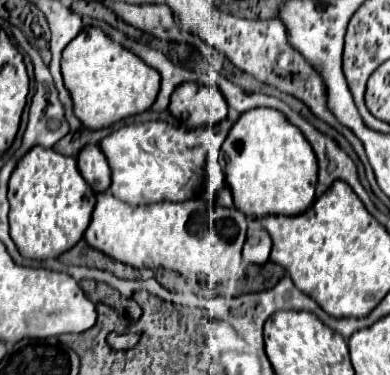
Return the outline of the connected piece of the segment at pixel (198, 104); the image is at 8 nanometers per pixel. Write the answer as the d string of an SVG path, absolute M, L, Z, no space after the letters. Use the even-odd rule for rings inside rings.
M186 82L176 88L174 102L170 102L172 116L182 120L186 128L214 126L222 122L228 114L224 96L216 86L200 86L196 82Z

